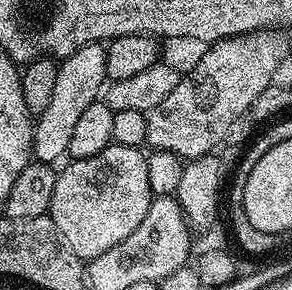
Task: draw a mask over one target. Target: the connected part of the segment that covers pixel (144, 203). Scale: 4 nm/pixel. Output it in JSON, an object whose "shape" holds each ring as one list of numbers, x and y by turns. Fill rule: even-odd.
{"shape":[[112,142,107,149,95,153,95,157,75,159,65,165,57,171,55,193,51,193,47,214,52,230,61,236,61,242,71,253,75,253,75,257,88,261,99,257,99,253,107,253,107,249,115,249,115,245,119,245,123,237,135,233,135,229,139,229,139,221,147,217,149,204,155,198,147,181,147,155,142,148]]}

